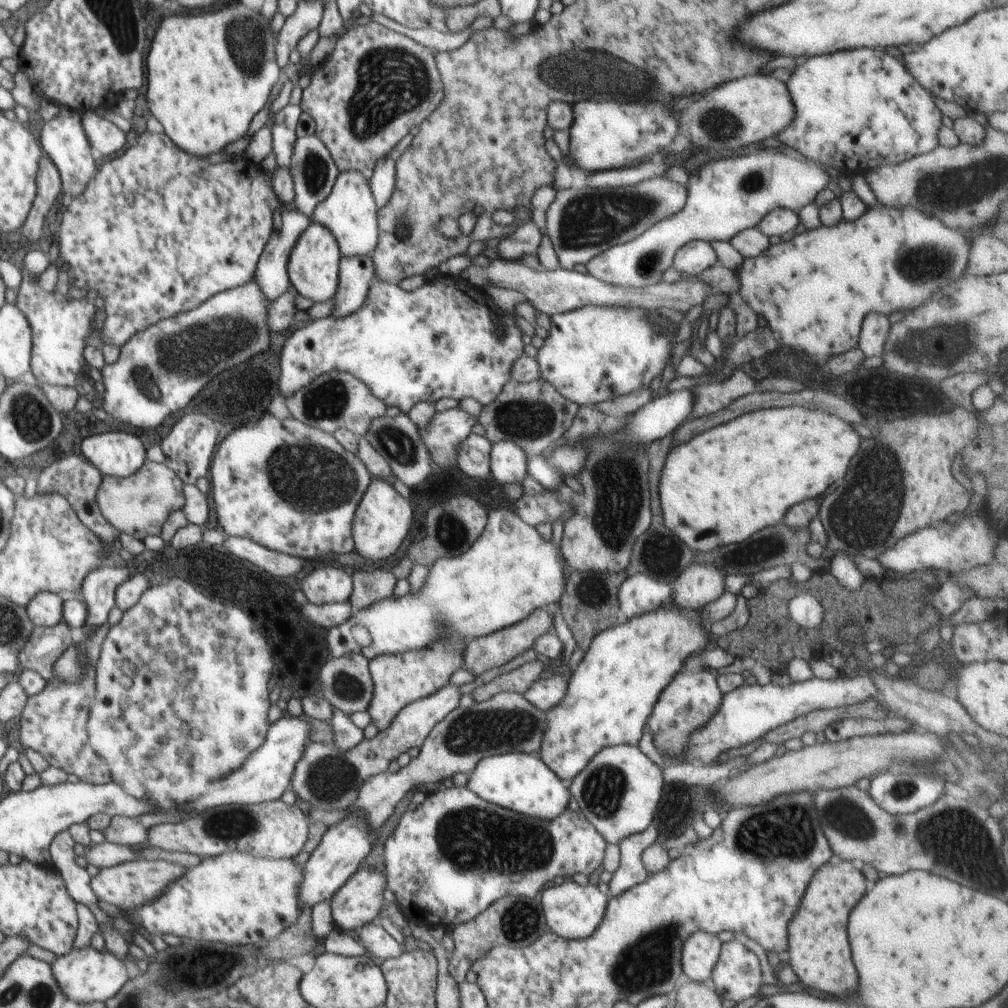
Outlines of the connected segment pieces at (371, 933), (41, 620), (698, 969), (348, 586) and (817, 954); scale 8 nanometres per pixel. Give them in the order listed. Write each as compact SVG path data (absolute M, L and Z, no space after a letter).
M366 923L358 936L360 937L358 942L369 955L391 959L402 954L402 947L398 942L383 927L376 924Z
M39 592L25 606L28 618L34 626L51 627L63 620L63 601L57 593Z
M704 931L691 934L683 942L681 969L692 982L704 984L710 981L714 965L719 959L721 944L716 935Z
M342 566L322 567L313 570L302 580L302 590L309 603L325 605L348 603L353 591L353 577Z
M842 859L838 862L828 861L815 872L787 930L789 965L799 980L806 984L808 988L828 992L828 994L842 999L850 997L858 990L858 974L856 974L856 968L854 968L854 962L852 962L852 956L850 956L850 946L848 946L846 932L852 909L867 891L865 876L854 867L852 861L843 861Z

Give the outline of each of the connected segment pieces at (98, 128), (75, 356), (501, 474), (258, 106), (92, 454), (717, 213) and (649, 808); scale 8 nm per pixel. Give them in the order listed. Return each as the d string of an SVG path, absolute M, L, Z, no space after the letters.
M95 111L81 114L81 123L91 148L103 156L110 157L110 154L118 152L126 144L126 133Z
M58 261L50 263L36 280L32 280L30 271L23 267L15 305L22 311L32 329L29 375L45 385L76 388L85 376L87 362L84 349L87 346L86 338L94 332L94 313L97 308L92 296L72 300L56 296L56 263Z
M495 442L490 455L492 478L501 486L522 482L527 474L527 460L527 454L515 442Z
M230 1L230 4L226 3L226 6L222 6L218 10L212 10L212 12L174 14L174 16L168 16L168 18L164 18L160 22L160 26L158 26L158 30L156 30L154 38L152 38L152 45L146 59L146 70L148 70L148 88L146 88L147 106L164 127L165 134L184 152L202 158L206 158L209 154L220 152L231 142L236 142L236 140L244 137L250 122L252 122L252 118L264 108L268 96L270 96L272 86L283 76L283 70L281 70L276 62L275 46L277 38L273 33L270 23L270 19L264 17L260 11L255 11L251 7L240 4L239 1Z
M105 432L85 437L80 450L82 456L103 475L117 479L132 476L147 459L147 448L140 438L126 432Z
M756 148L750 154L744 154L742 150L738 150L734 155L724 154L720 160L716 158L712 162L692 165L687 185L687 201L683 210L670 218L654 223L638 238L613 246L596 256L586 264L589 274L598 280L621 287L647 287L661 282L664 272L673 266L677 251L690 241L730 242L731 238L739 232L756 227L764 216L776 208L787 208L799 212L803 206L815 200L818 192L826 188L830 178L823 169L824 166L808 161L792 158L788 154L781 153L780 150Z
M619 744L595 754L572 779L568 789L578 802L579 810L606 842L620 844L627 836L646 830L654 820L664 790L663 771L637 745Z

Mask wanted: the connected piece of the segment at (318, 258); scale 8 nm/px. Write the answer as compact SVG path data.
M312 221L296 241L287 264L291 286L315 303L334 299L339 283L341 257L339 242L333 232L319 222Z

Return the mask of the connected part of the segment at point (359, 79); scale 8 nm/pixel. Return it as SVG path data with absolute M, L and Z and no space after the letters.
M378 23L358 26L338 40L335 49L310 73L310 85L301 92L299 111L310 114L316 123L315 135L328 147L339 172L358 170L368 180L375 164L410 132L424 122L444 98L444 83L434 52L409 36Z

